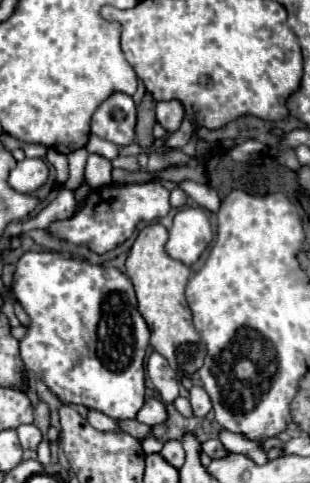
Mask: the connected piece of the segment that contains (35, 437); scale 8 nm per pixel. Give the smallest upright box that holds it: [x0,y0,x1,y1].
[17,424,43,450]

